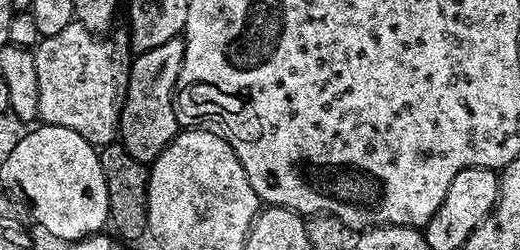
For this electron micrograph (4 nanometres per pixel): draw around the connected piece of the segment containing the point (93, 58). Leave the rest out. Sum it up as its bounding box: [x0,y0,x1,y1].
[33,23,131,147]

